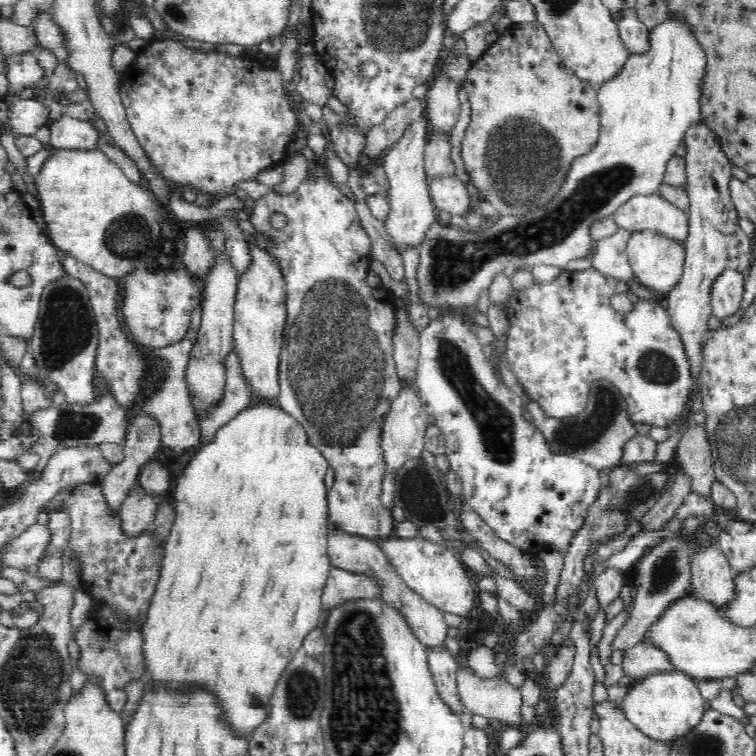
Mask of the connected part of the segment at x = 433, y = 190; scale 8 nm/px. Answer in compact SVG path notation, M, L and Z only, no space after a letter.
M455 175L429 180L429 183L430 197L436 210L461 216L470 210L466 186Z

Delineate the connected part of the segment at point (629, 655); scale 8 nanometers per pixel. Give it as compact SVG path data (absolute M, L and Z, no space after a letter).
M650 639L629 648L624 654L623 664L626 675L633 681L642 680L649 675L675 672L676 666L670 661L668 654L655 646Z

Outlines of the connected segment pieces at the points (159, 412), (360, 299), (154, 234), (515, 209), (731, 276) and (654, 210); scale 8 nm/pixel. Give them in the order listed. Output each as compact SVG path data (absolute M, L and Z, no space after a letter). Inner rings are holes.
M203 292L201 294L201 304L192 312L190 317L190 328L185 334L185 337L176 344L152 349L152 353L156 353L158 357L162 358L162 361L166 361L166 370L163 371L163 382L159 386L158 391L152 391L147 396L146 402L142 402L142 406L139 407L141 414L148 414L158 419L160 430L162 433L162 442L164 446L170 447L170 456L172 458L182 458L188 450L196 448L196 446L202 446L200 436L199 421L194 418L193 410L191 409L190 397L188 389L185 383L185 366L188 362L189 352L197 336L198 328L200 328L200 312L202 312L202 302L204 302Z
M322 161L310 167L310 177L292 194L279 195L272 189L264 198L258 198L256 204L252 203L253 214L249 220L256 234L254 239L244 234L250 246L265 249L280 269L286 297L283 299L286 318L279 358L280 392L274 405L305 430L308 443L320 451L328 468L334 472L332 488L326 493L328 520L338 529L372 540L389 535L393 522L391 510L381 499L386 474L381 438L386 414L401 390L393 361L396 298L384 285L370 286L366 282L374 258L369 235L362 227L353 200L329 180L328 168ZM274 214L282 214L286 222L282 222L282 226L272 226L270 218L274 218Z
M99 148L90 150L68 150L68 149L56 149L44 162L44 166L32 176L34 180L34 188L36 188L36 194L40 198L40 206L42 206L43 220L47 224L49 229L49 236L54 241L56 249L63 250L68 256L87 264L92 270L99 272L106 276L126 276L128 272L132 270L138 270L148 258L154 258L152 252L158 250L160 246L161 225L163 212L160 212L162 208L157 204L155 196L150 193L141 183L134 183L128 180L124 175L124 172L120 169L118 164L114 164L107 155L105 155Z
M536 20L507 27L507 29L498 34L498 40L487 47L482 56L473 64L473 67L468 69L464 79L468 100L470 100L471 116L462 138L461 157L464 160L470 180L472 180L472 183L476 185L476 189L479 191L480 198L493 205L494 210L498 211L498 216L528 215L530 211L537 207L544 206L548 199L554 197L558 192L560 185L566 178L566 174L568 174L568 170L570 170L570 164L574 162L574 158L589 151L598 140L600 114L597 89L590 82L578 77L572 69L565 66L562 59L556 54L546 31L540 32L538 26L540 26L540 23Z
M723 270L710 289L710 313L712 317L728 322L739 312L745 289L745 274L737 270Z
M638 196L614 214L619 229L651 231L684 244L689 234L687 214L662 196Z

